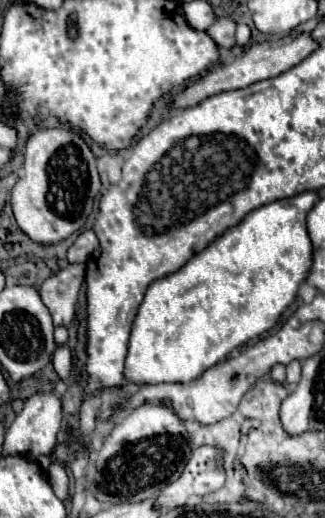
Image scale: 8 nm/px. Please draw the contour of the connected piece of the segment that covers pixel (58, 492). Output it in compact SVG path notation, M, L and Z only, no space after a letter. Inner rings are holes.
M52 463L47 470L49 483L55 495L62 501L69 498L69 478L65 469L59 465Z

